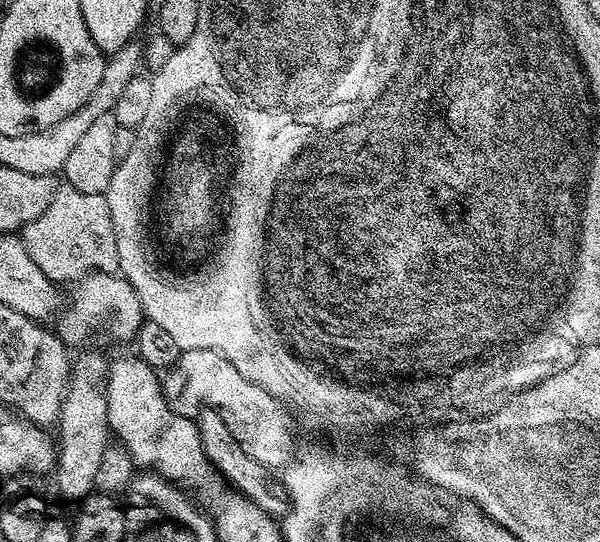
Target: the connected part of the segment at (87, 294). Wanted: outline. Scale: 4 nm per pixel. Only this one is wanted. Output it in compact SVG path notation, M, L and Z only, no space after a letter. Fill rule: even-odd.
M94 272L83 280L75 281L72 301L65 303L62 308L64 317L54 331L65 345L84 344L108 320L108 332L116 340L135 341L140 328L146 321L144 307L134 286L123 275L110 272ZM68 304L68 305L67 305Z

